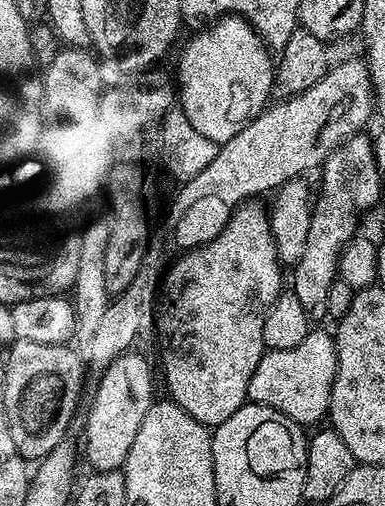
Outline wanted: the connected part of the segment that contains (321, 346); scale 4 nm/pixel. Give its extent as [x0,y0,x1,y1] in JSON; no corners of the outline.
[247,331,339,422]

